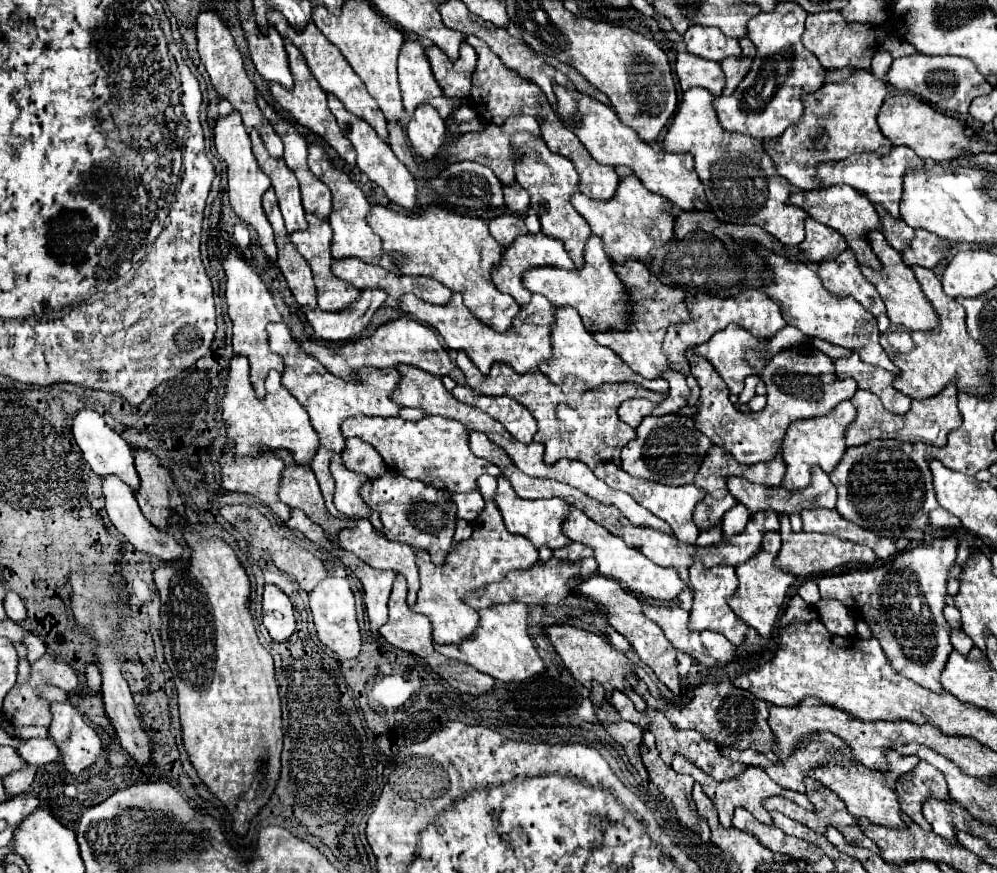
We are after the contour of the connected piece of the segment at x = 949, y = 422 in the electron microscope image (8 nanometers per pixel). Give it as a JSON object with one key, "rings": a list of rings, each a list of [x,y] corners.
{"rings":[[[947,383],[947,387],[939,395],[933,395],[931,399],[923,399],[923,401],[913,399],[911,409],[905,415],[895,415],[895,413],[885,411],[879,397],[863,389],[857,389],[857,393],[853,395],[853,405],[857,409],[857,417],[851,423],[851,427],[847,427],[845,431],[847,447],[859,447],[873,439],[897,439],[897,441],[907,441],[907,443],[927,443],[927,445],[943,447],[947,445],[949,431],[961,427],[961,413],[957,409],[955,383]]]}

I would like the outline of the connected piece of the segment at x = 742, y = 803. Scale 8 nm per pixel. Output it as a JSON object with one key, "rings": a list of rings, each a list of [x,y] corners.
{"rings":[[[673,755],[671,765],[673,765],[673,769],[675,769],[677,773],[687,773],[687,775],[691,775],[695,781],[701,783],[701,787],[703,787],[703,791],[707,793],[707,797],[715,803],[717,813],[719,813],[719,821],[721,821],[723,827],[731,827],[731,817],[733,817],[733,809],[735,809],[735,807],[743,807],[743,809],[747,809],[757,821],[771,825],[773,821],[771,821],[769,813],[767,813],[767,809],[761,805],[761,801],[763,801],[765,797],[771,797],[771,795],[781,795],[781,797],[787,797],[787,799],[795,801],[795,803],[801,805],[803,809],[813,809],[813,805],[809,803],[809,799],[807,799],[803,793],[795,793],[795,791],[791,791],[791,789],[783,789],[783,787],[775,785],[775,783],[771,781],[771,777],[769,777],[761,767],[747,767],[747,771],[743,771],[743,775],[739,775],[739,779],[727,779],[727,781],[719,783],[719,781],[707,777],[703,771],[699,771],[699,767],[695,767],[695,763],[691,763],[687,757]]]}

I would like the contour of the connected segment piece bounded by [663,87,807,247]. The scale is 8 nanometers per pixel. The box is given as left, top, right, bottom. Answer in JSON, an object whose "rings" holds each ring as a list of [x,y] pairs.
{"rings":[[[693,87],[689,91],[685,91],[681,105],[679,105],[679,109],[677,109],[667,133],[665,133],[663,149],[665,151],[687,151],[693,155],[695,171],[697,171],[697,175],[705,187],[705,195],[707,195],[707,203],[699,205],[699,207],[713,211],[725,223],[757,225],[787,247],[799,245],[805,239],[807,213],[797,209],[797,207],[787,207],[787,203],[785,203],[789,199],[789,195],[799,191],[799,189],[777,173],[771,157],[763,149],[761,139],[753,139],[753,137],[741,135],[741,133],[729,133],[719,125],[717,113],[713,109],[713,99],[715,97],[707,89],[701,89],[701,87]]]}

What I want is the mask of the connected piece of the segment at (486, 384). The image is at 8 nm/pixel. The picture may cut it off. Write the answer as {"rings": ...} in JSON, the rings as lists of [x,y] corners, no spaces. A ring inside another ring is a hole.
{"rings":[[[465,351],[457,353],[455,363],[463,371],[465,381],[471,389],[485,395],[507,395],[531,411],[531,415],[539,423],[535,441],[545,445],[547,463],[555,463],[559,459],[575,459],[575,461],[583,461],[591,469],[605,461],[615,461],[619,465],[621,449],[631,439],[635,439],[635,429],[619,421],[617,407],[633,397],[645,397],[653,403],[659,403],[667,397],[663,393],[653,393],[633,383],[601,385],[595,389],[587,389],[583,387],[583,383],[579,383],[579,379],[567,379],[565,383],[555,387],[555,383],[551,383],[539,369],[519,375],[511,365],[505,363],[495,363],[495,367],[491,367],[491,373],[485,377],[479,373],[477,367],[473,367]]]}

